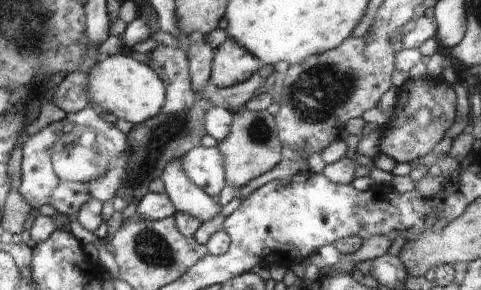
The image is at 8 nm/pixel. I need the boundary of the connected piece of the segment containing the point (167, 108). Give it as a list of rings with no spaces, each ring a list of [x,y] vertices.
[[[158,45],[147,54],[147,63],[166,85],[166,100],[160,113],[188,110],[198,96],[191,87],[187,54],[178,47]]]

